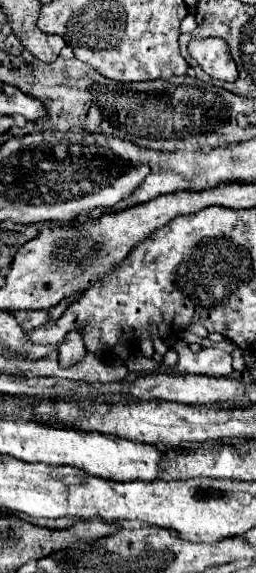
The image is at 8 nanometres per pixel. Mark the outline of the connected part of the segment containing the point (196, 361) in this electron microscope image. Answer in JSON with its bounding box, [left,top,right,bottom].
[173,342,233,376]

